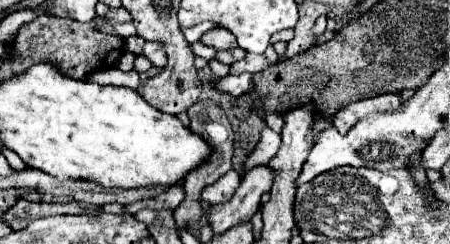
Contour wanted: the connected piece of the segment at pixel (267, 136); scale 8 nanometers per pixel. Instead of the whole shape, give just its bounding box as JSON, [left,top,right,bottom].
[244,123,281,171]

